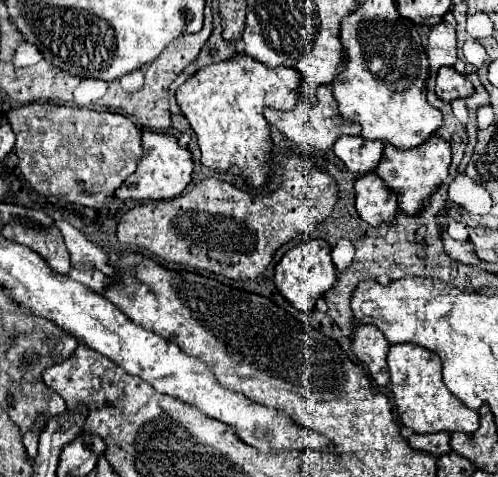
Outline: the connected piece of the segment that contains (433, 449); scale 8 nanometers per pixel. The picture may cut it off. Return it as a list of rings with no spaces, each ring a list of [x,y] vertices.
[[[435,432],[435,434],[411,434],[409,444],[421,452],[433,454],[435,458],[451,452],[449,446],[449,434],[447,432]]]

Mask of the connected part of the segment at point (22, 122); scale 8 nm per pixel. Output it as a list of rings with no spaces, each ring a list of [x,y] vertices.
[[[35,102],[5,116],[17,136],[15,152],[25,180],[35,192],[61,196],[71,204],[99,208],[135,172],[143,154],[141,130],[123,114]]]

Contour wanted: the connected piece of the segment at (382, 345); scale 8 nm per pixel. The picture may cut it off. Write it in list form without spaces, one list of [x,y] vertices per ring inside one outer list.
[[[357,326],[353,334],[352,349],[356,357],[369,368],[369,374],[379,386],[389,384],[389,368],[387,368],[387,352],[389,342],[383,332],[375,326]]]

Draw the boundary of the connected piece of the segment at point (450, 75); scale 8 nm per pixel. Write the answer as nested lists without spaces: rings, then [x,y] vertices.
[[[439,68],[435,94],[445,102],[467,98],[473,94],[473,84],[467,80],[467,76],[459,74],[455,68]]]

